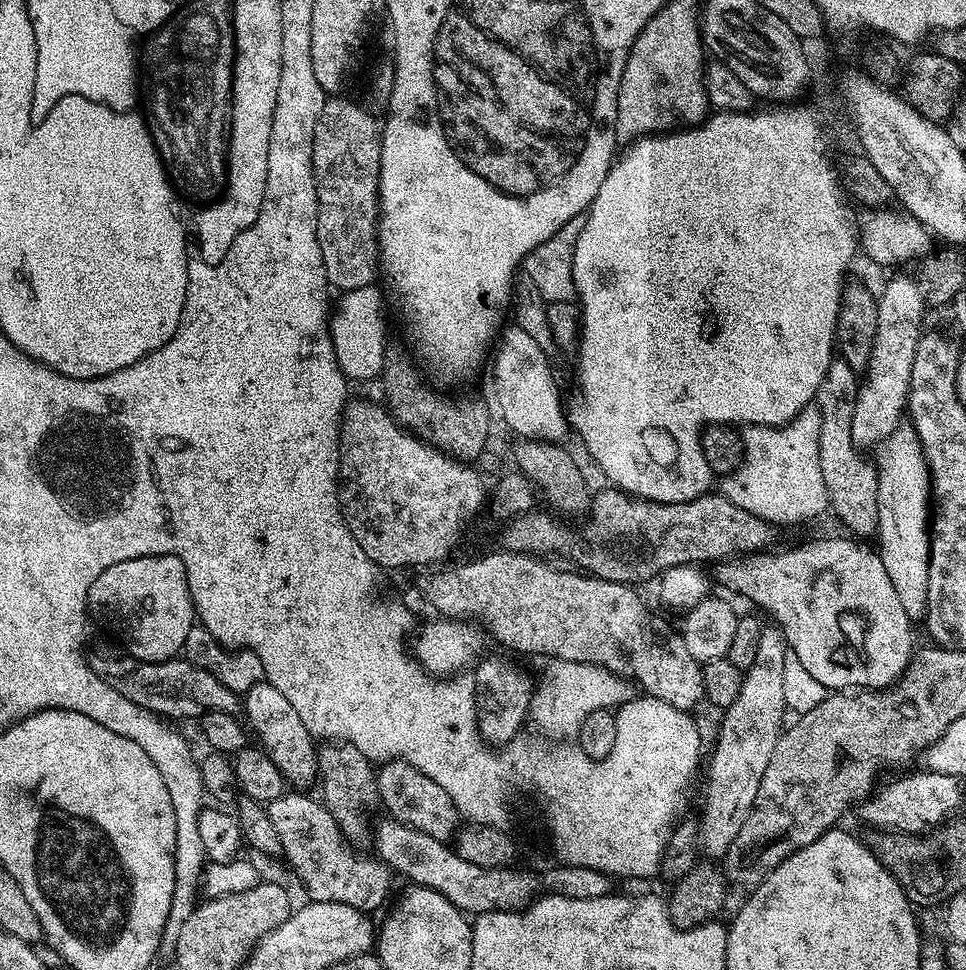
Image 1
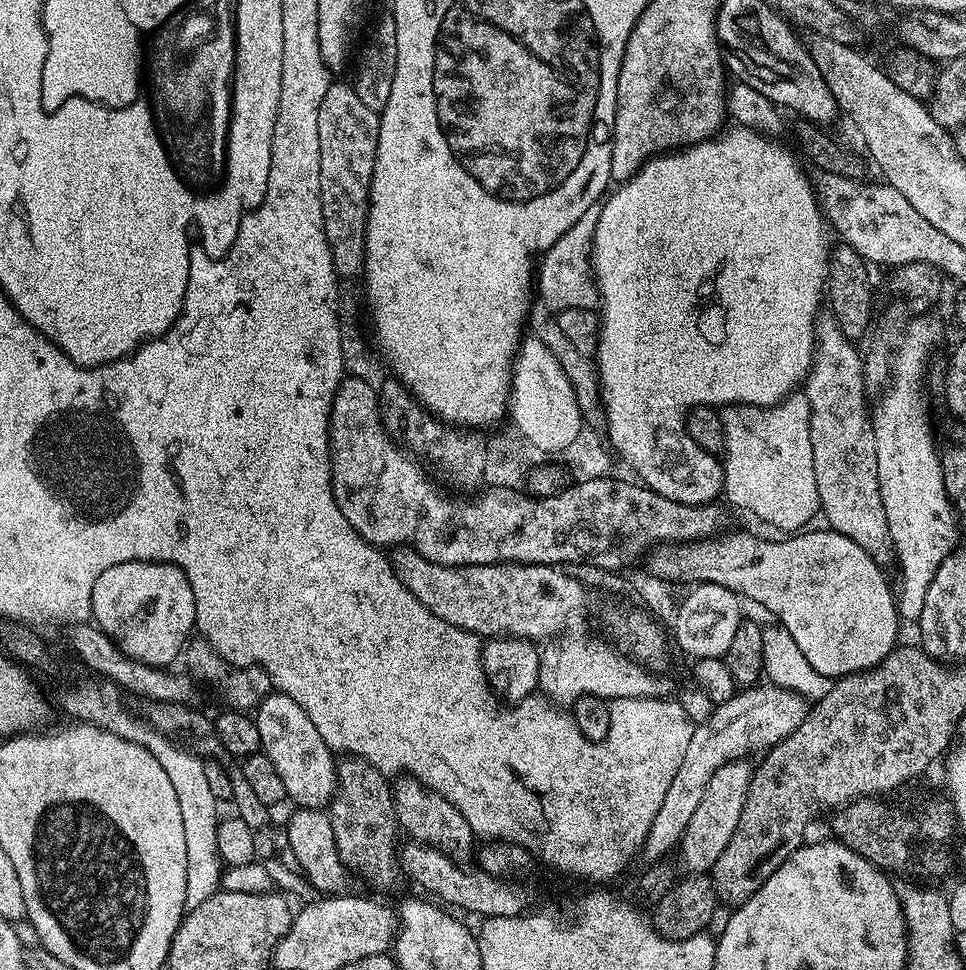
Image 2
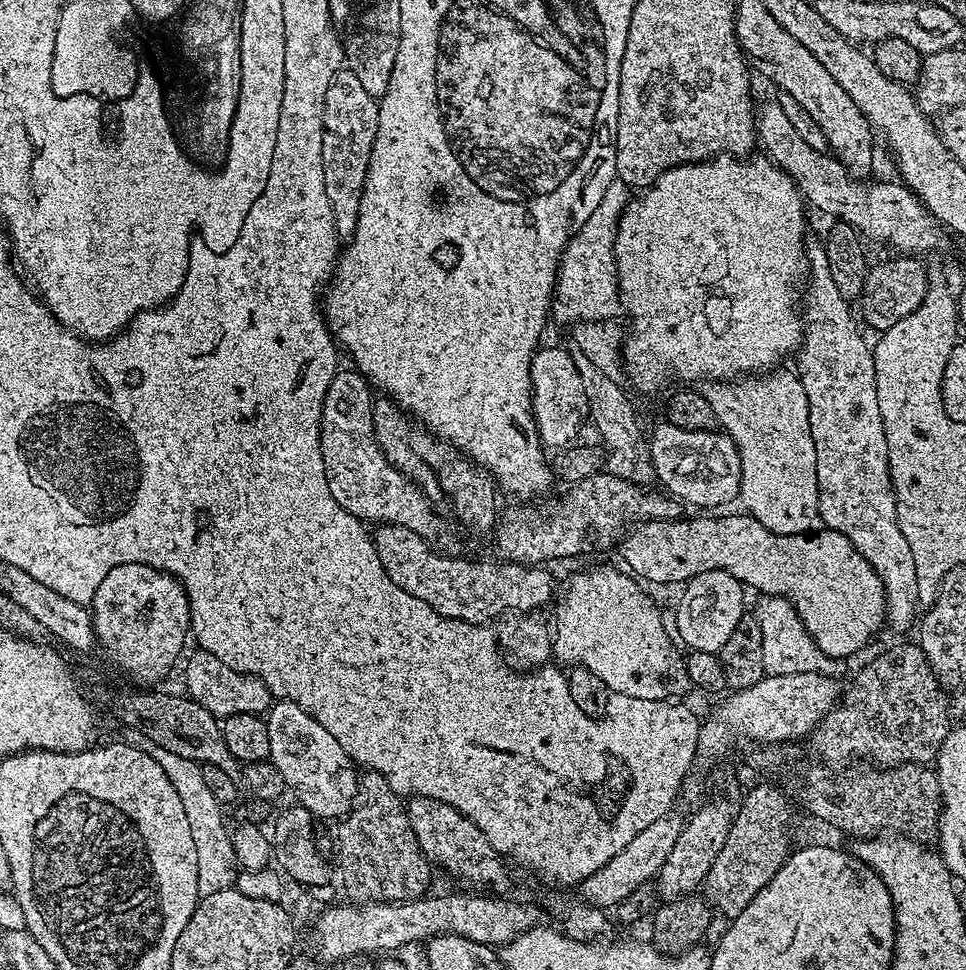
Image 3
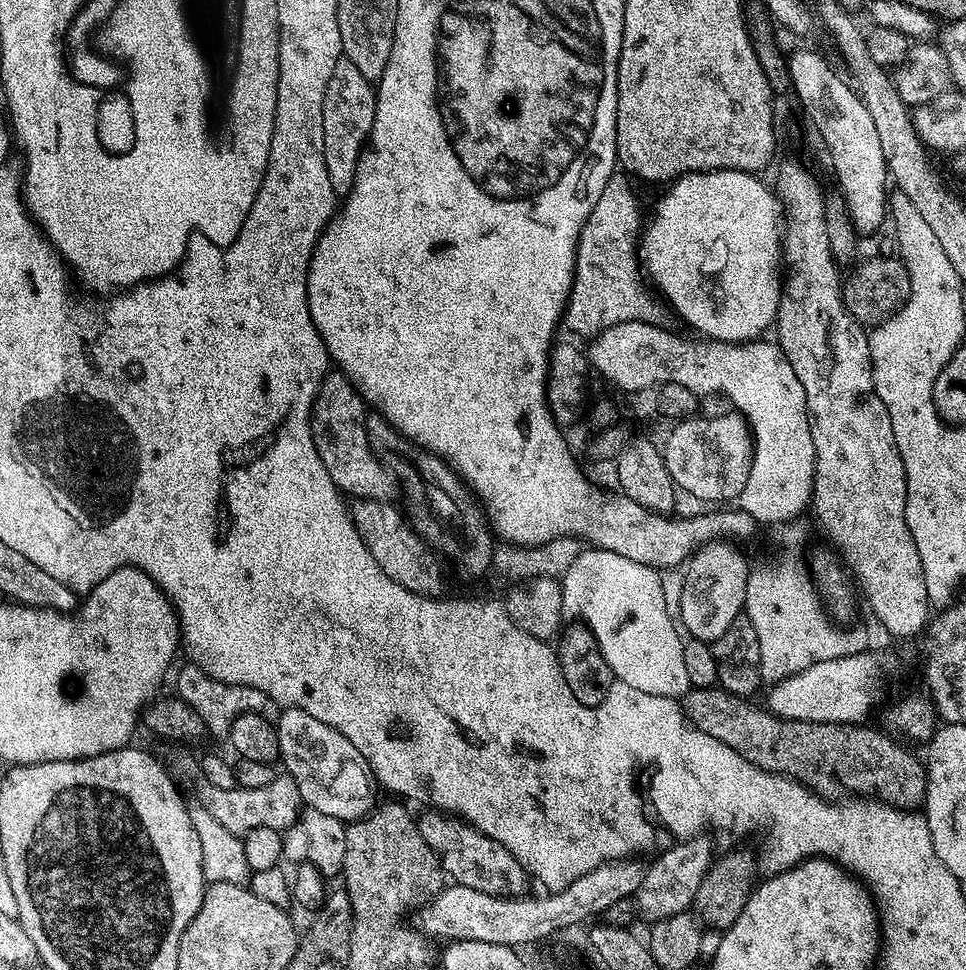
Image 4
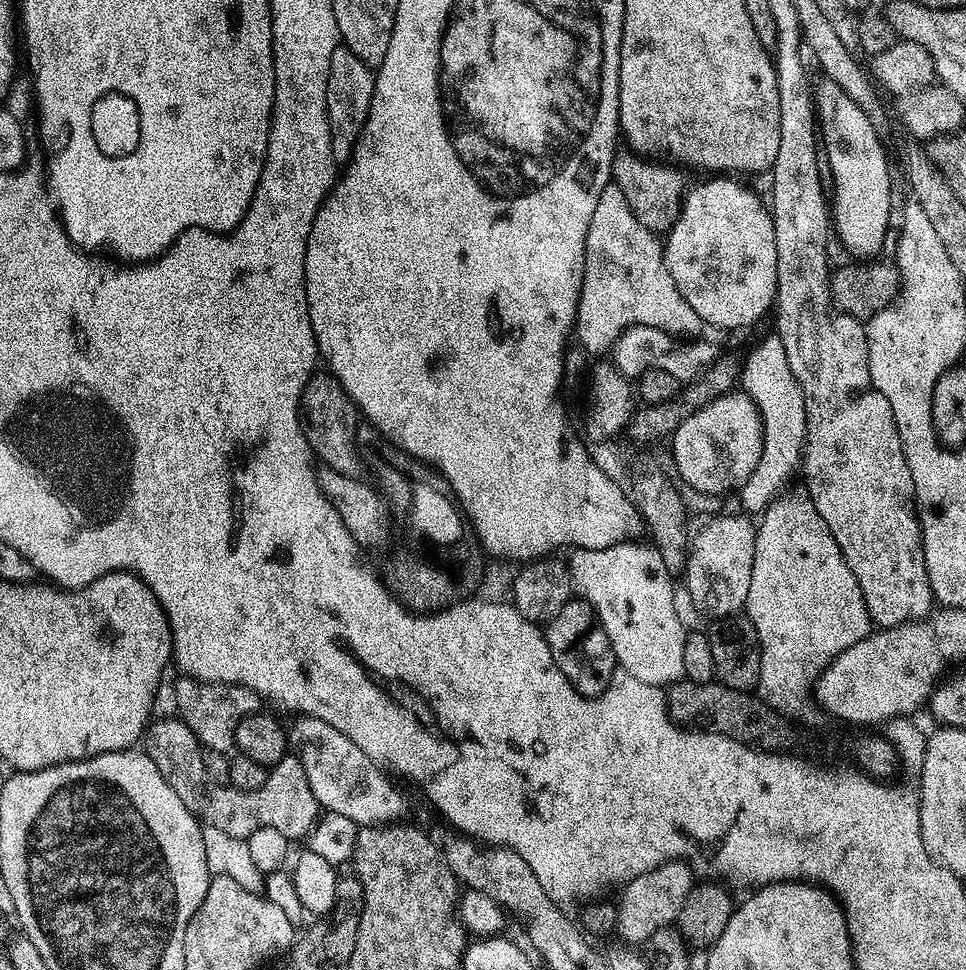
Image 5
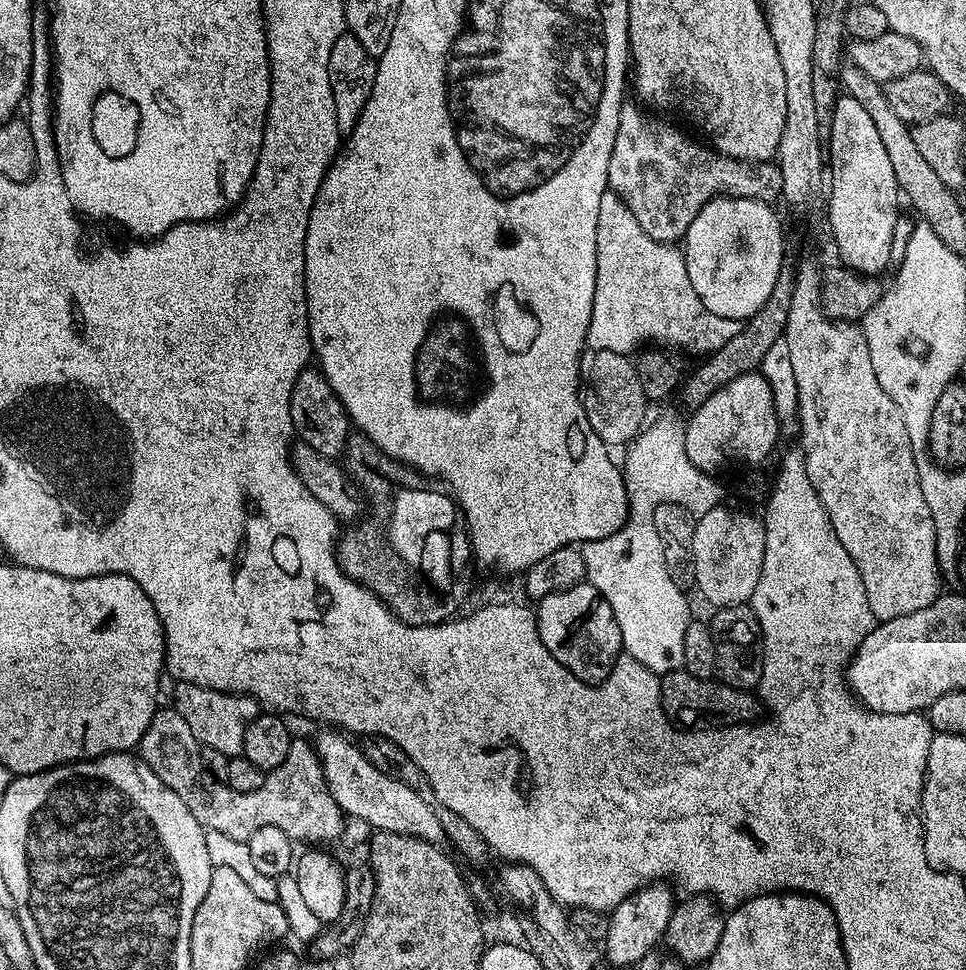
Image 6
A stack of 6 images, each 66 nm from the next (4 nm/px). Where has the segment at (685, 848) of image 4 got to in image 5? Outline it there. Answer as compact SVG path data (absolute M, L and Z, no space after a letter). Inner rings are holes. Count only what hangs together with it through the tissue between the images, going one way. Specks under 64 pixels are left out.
M672 860L669 864L658 866L638 878L623 885L624 892L618 899L618 922L615 935L629 946L640 946L648 942L660 928L673 927L679 921L682 902L694 887L694 869L691 863Z

